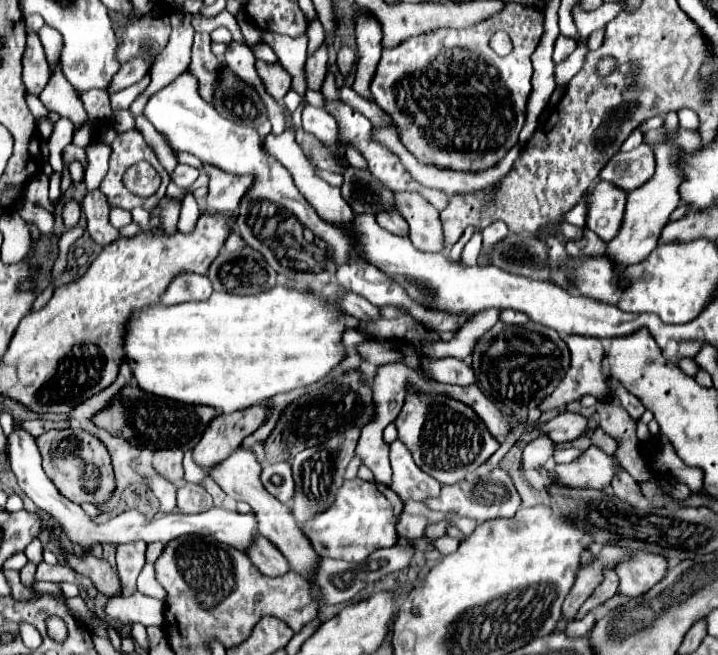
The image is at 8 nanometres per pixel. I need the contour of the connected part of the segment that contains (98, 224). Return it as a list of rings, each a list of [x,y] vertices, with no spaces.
[[[100,190],[86,194],[84,214],[88,220],[88,234],[100,246],[108,246],[120,238],[118,230],[108,222],[108,212],[110,212],[110,206]]]

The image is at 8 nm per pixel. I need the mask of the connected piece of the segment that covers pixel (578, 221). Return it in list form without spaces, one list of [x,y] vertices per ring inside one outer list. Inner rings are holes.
[[[582,200],[578,206],[574,206],[574,210],[570,210],[570,214],[566,216],[566,220],[570,224],[576,224],[576,226],[586,226],[586,212],[588,212],[588,206],[586,206],[586,200]]]

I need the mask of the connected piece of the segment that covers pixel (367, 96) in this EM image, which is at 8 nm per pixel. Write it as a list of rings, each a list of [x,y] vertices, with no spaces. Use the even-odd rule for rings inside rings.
[[[372,14],[356,16],[356,44],[358,44],[358,62],[356,62],[356,80],[352,84],[354,92],[368,102],[374,102],[370,92],[370,82],[374,78],[374,70],[378,66],[378,58],[382,52],[380,46],[382,30],[378,20]]]

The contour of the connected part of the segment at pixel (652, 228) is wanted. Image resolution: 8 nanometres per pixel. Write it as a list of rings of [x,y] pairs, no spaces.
[[[672,144],[654,146],[656,162],[658,162],[654,178],[646,186],[628,194],[622,228],[618,236],[612,242],[608,242],[608,250],[606,250],[606,256],[614,264],[616,272],[624,272],[628,266],[640,264],[658,246],[656,240],[662,226],[668,222],[670,212],[680,204],[678,202],[678,170],[674,170],[674,150],[680,150],[680,148]]]

